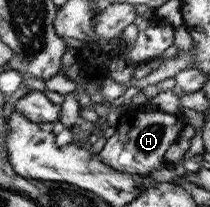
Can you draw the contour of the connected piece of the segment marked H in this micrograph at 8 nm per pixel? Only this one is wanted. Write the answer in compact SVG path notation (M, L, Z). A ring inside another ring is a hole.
M159 110L150 111L145 117L139 117L133 122L122 120L98 152L99 161L121 173L148 174L171 157L171 145L180 140L179 135L186 125L183 120L184 116L179 111L163 113Z

